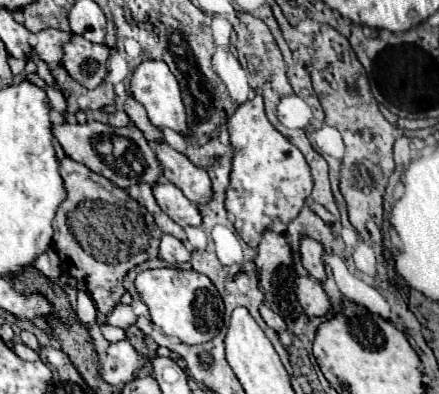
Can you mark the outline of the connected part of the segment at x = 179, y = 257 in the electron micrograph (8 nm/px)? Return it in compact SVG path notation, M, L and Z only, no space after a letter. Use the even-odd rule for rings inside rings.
M164 234L160 238L160 258L166 260L168 264L182 264L190 260L190 250L186 250L186 246L178 240L172 238L170 234Z

